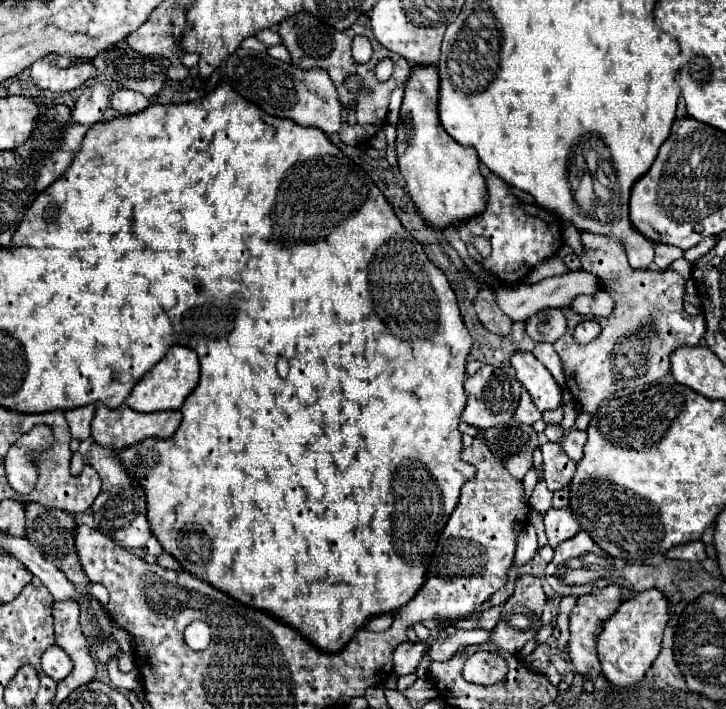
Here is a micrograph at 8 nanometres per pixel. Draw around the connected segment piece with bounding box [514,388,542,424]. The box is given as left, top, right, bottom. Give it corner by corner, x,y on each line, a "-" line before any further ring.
522,388
522,396
520,396
520,404
518,404
518,410
514,414
514,418
522,424
534,424
536,420
542,418
542,414
538,412
538,408
534,406
530,394
526,388

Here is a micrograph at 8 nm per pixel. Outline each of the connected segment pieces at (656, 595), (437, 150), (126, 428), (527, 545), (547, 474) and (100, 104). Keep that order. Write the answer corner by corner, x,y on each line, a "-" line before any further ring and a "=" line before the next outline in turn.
644,590
622,602
622,606
604,622
596,642
602,674
614,686
636,684
644,678
660,652
662,634
668,622
668,602
658,590
=
436,68
412,70
412,76
406,84
400,120
396,128
398,128
396,138
398,168
406,182
406,192
426,226
444,230
456,226
458,222
466,222
482,214
482,210
486,210
488,190
486,180
480,174
480,160
476,150
454,142
454,138
450,138
446,130
442,130
442,124
438,122
=
98,402
96,404
96,414
94,414
94,420
92,420
92,438
94,438
94,442
98,442
98,444
102,444
106,448
122,450
122,448
138,444
138,442
142,442
146,438
158,438
158,440
170,438
178,430
180,420
182,420
180,410
144,414
144,412
136,412
136,410
128,408
126,404
122,404
116,410
110,410
102,402
=
530,526
530,530
524,530
524,532
520,532
520,536
518,536
516,556
514,556
514,562
512,562
512,564
514,564
516,568
524,566
524,564
528,564
528,562
534,558
536,552
538,552
536,532
534,532
534,528
=
546,442
540,450
544,454
544,480
548,484
548,490
554,492
568,486
576,472
576,464
566,456
562,444
=
92,82
86,86
84,94
76,100
72,108
72,120
74,124
82,126
94,126
98,122
104,122
104,110
108,106
108,84
106,82

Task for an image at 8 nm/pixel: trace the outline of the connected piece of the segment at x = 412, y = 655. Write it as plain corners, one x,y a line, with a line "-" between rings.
418,640
418,642
404,642
398,646
398,650
394,652
394,676
406,676
416,672
416,666
420,664
422,656
426,654
428,644
426,640

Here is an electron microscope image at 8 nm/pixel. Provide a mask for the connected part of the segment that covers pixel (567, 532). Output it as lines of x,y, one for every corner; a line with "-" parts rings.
550,508
544,514
544,526
546,526
546,536
548,536
548,542
552,548
556,548
564,540
574,538
580,530
578,520
572,516
572,512
568,508
562,508
562,510

